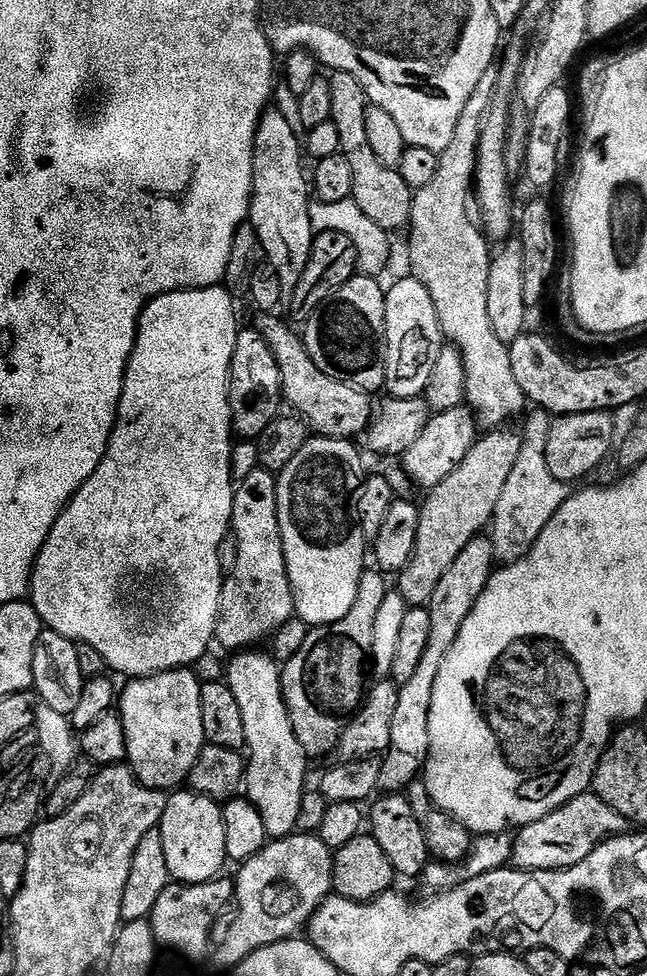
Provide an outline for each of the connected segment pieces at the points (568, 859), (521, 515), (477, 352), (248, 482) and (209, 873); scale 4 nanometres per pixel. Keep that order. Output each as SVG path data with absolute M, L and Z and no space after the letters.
M589 790L574 797L570 802L566 802L558 810L538 818L538 822L523 825L517 831L520 833L515 833L510 864L511 867L521 872L563 872L565 868L578 866L578 862L582 862L582 858L589 856L603 840L621 835L625 828L626 822L622 818L622 814L618 814L618 810L606 806L606 802L602 802L602 798L598 798L595 792Z
M543 410L533 411L528 425L522 428L524 441L518 454L518 462L514 462L514 470L510 470L510 479L502 490L502 498L498 498L498 510L490 525L490 539L496 551L497 561L501 565L513 564L530 550L546 530L550 518L563 506L570 495L569 485L550 472L546 462L546 442L550 427L549 413Z
M493 70L482 74L482 82L470 94L470 102L466 102L466 110L462 110L462 118L458 118L458 127L454 130L454 139L444 152L439 153L438 174L427 186L415 189L412 197L412 223L407 229L408 264L412 267L411 279L422 282L426 290L430 290L430 298L434 298L434 310L438 310L438 322L444 331L444 339L449 345L464 356L467 372L467 403L481 417L488 416L489 425L500 426L511 416L516 416L526 405L526 397L522 386L518 386L518 378L514 378L514 370L510 370L510 354L508 345L503 344L494 334L494 326L490 326L490 310L486 310L486 286L490 282L490 266L493 253L488 252L490 241L484 234L479 211L474 207L474 185L476 183L476 159L480 150L480 139L492 105L497 99L496 87L501 87L499 71Z
M256 466L253 467L253 472L248 472L244 477L239 477L238 483L235 485L232 493L232 522L230 525L230 532L236 536L238 542L237 561L234 562L226 572L224 577L224 589L220 595L220 609L218 610L218 618L216 619L216 634L215 639L218 644L224 648L236 648L232 650L248 650L256 644L259 640L267 641L269 637L275 633L276 629L283 626L285 622L293 619L296 610L296 600L292 596L292 587L290 586L290 578L286 570L286 558L284 557L284 547L282 546L282 534L280 533L280 523L278 522L278 498L276 497L276 482L278 479L277 473L268 472L265 468Z
M176 790L168 796L168 805L158 825L166 850L169 877L182 884L204 884L215 880L226 865L226 826L221 805L209 796L191 790Z

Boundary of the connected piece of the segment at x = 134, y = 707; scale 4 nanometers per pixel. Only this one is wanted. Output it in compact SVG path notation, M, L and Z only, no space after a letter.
M191 667L170 668L167 672L154 672L151 676L132 678L125 683L128 685L125 686L124 692L122 688L119 693L118 715L122 718L122 726L126 730L126 760L136 773L137 780L148 788L172 790L183 785L194 770L194 762L198 762L198 754L202 754L204 749L206 741L202 726L200 693L202 680L192 671Z

